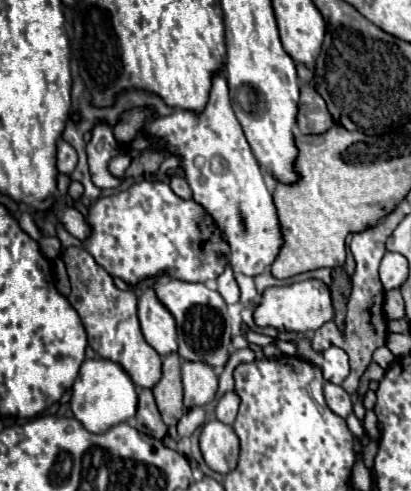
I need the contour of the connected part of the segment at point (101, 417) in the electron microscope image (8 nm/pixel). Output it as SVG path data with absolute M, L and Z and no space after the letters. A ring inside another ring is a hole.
M87 359L83 361L81 371L73 383L71 411L87 431L105 433L107 429L111 429L111 425L117 425L135 417L135 411L137 411L135 385L117 363L107 359L91 359L91 361Z

